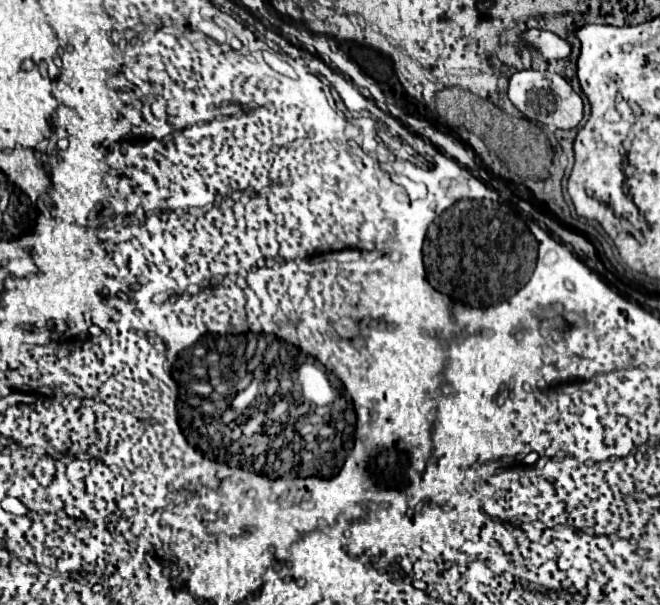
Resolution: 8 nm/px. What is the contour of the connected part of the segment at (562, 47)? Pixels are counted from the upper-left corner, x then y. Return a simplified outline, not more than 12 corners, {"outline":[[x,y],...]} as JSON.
{"outline":[[528,30],[524,42],[544,58],[568,58],[572,44],[546,30]]}

